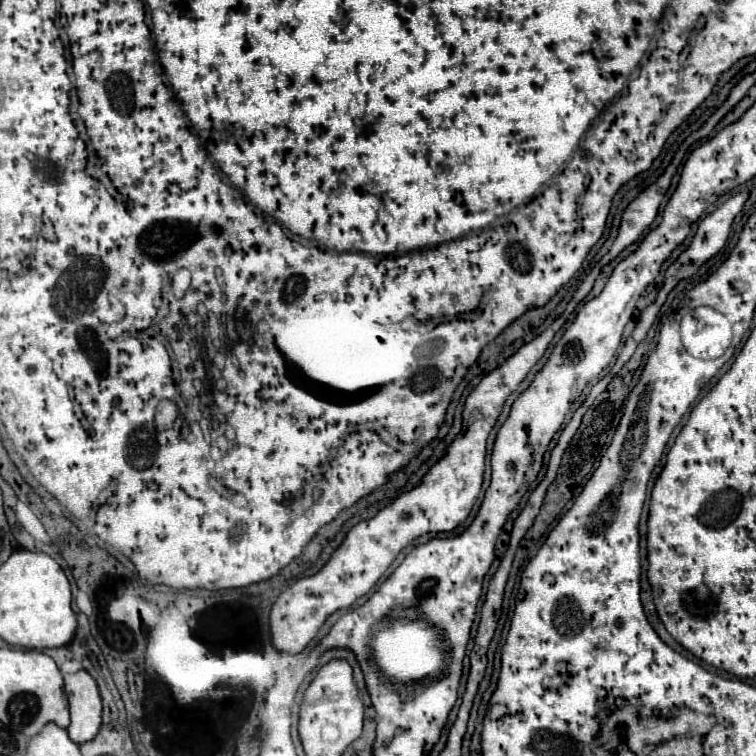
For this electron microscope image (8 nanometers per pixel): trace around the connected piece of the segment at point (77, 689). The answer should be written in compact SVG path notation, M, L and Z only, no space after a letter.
M85 670L65 674L65 696L71 708L71 724L67 728L69 738L75 744L93 740L101 727L103 710L95 678Z

